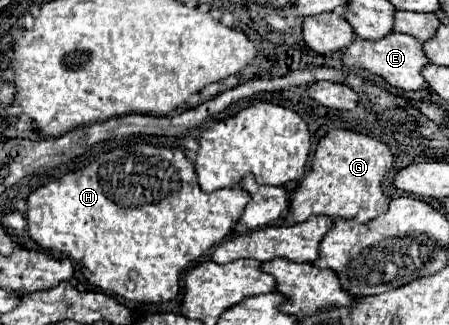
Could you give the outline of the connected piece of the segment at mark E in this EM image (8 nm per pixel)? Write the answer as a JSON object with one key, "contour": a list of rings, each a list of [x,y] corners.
{"contour":[[[389,34],[377,42],[371,40],[355,40],[349,44],[349,48],[343,54],[343,64],[347,68],[361,68],[367,70],[371,74],[377,74],[381,78],[385,78],[393,88],[399,90],[423,90],[427,88],[425,78],[421,76],[423,68],[429,64],[429,58],[423,50],[423,42],[417,38],[411,38],[409,34]]]}

